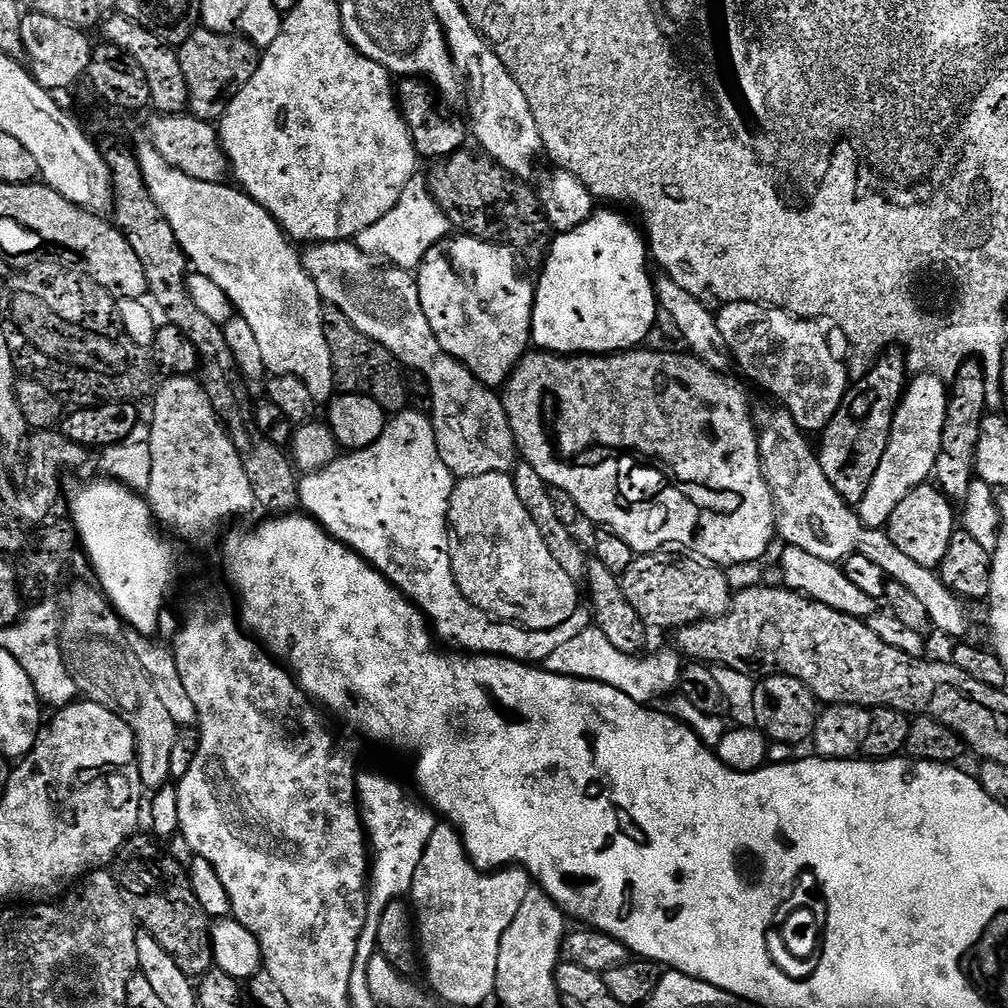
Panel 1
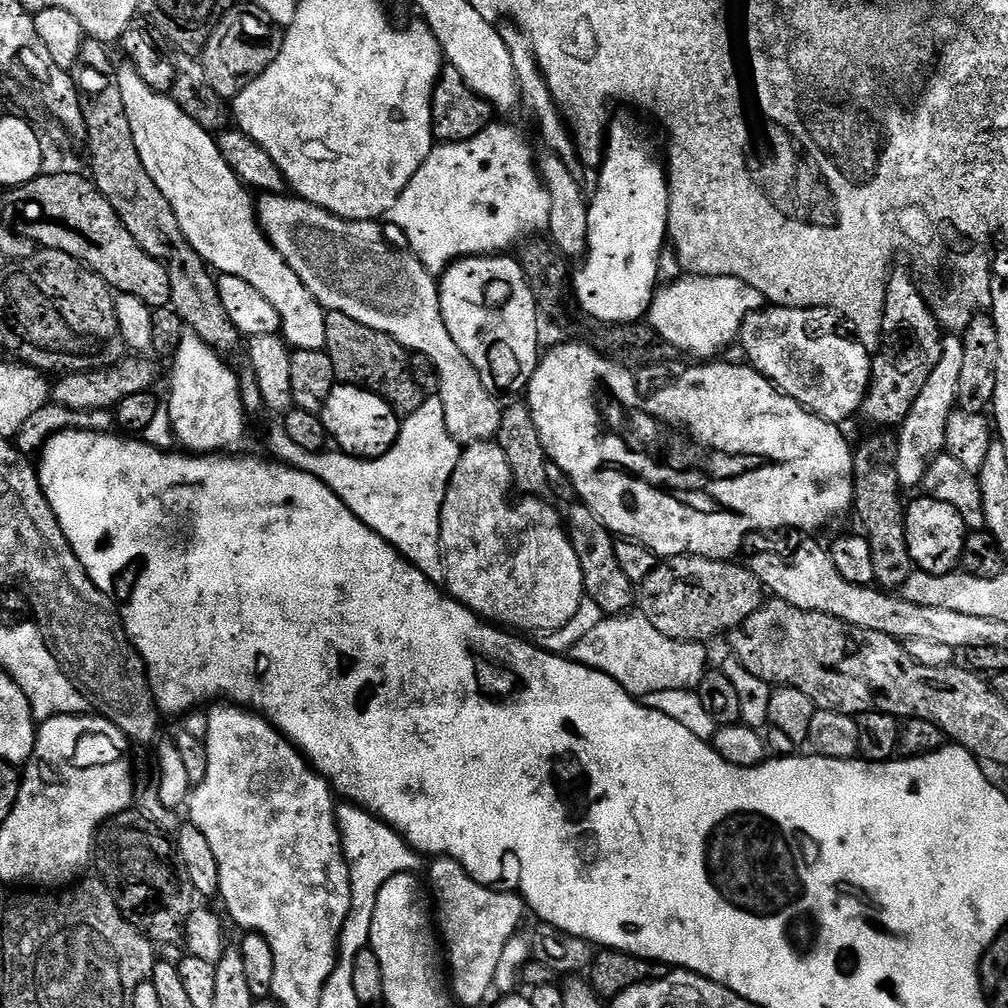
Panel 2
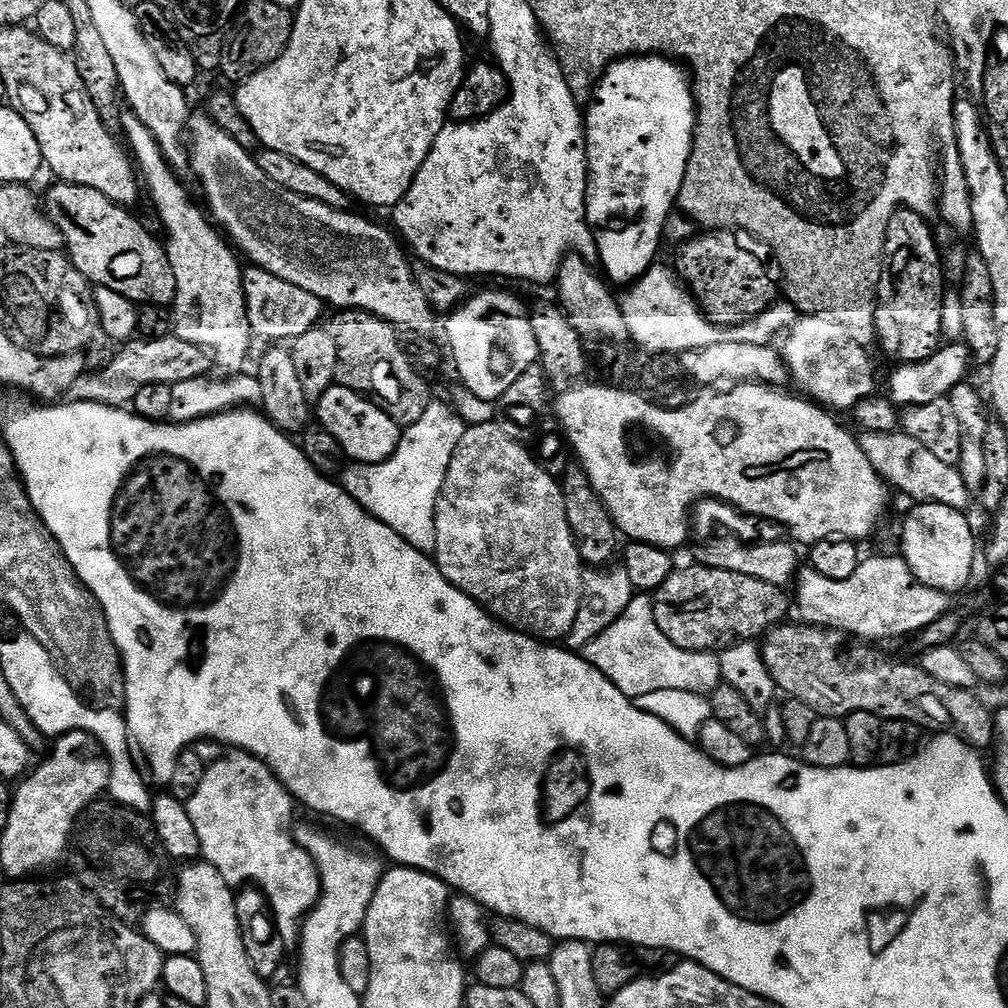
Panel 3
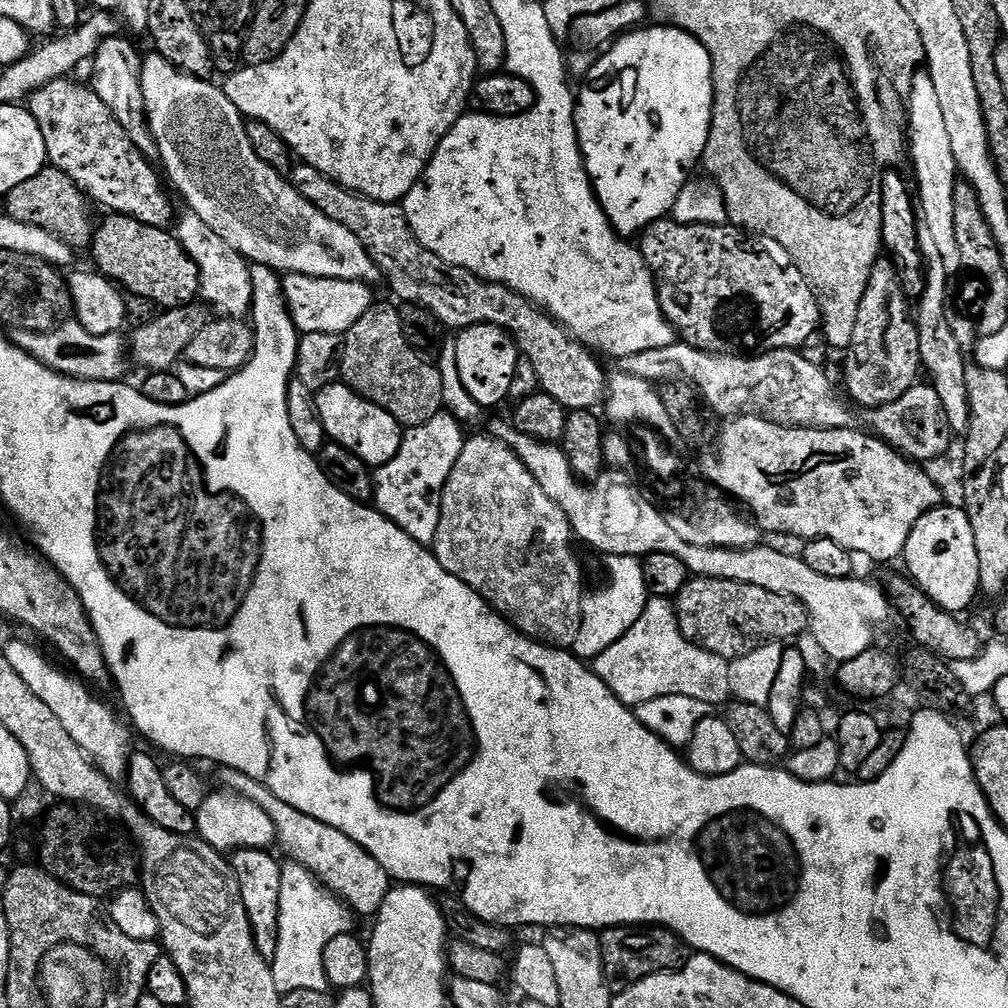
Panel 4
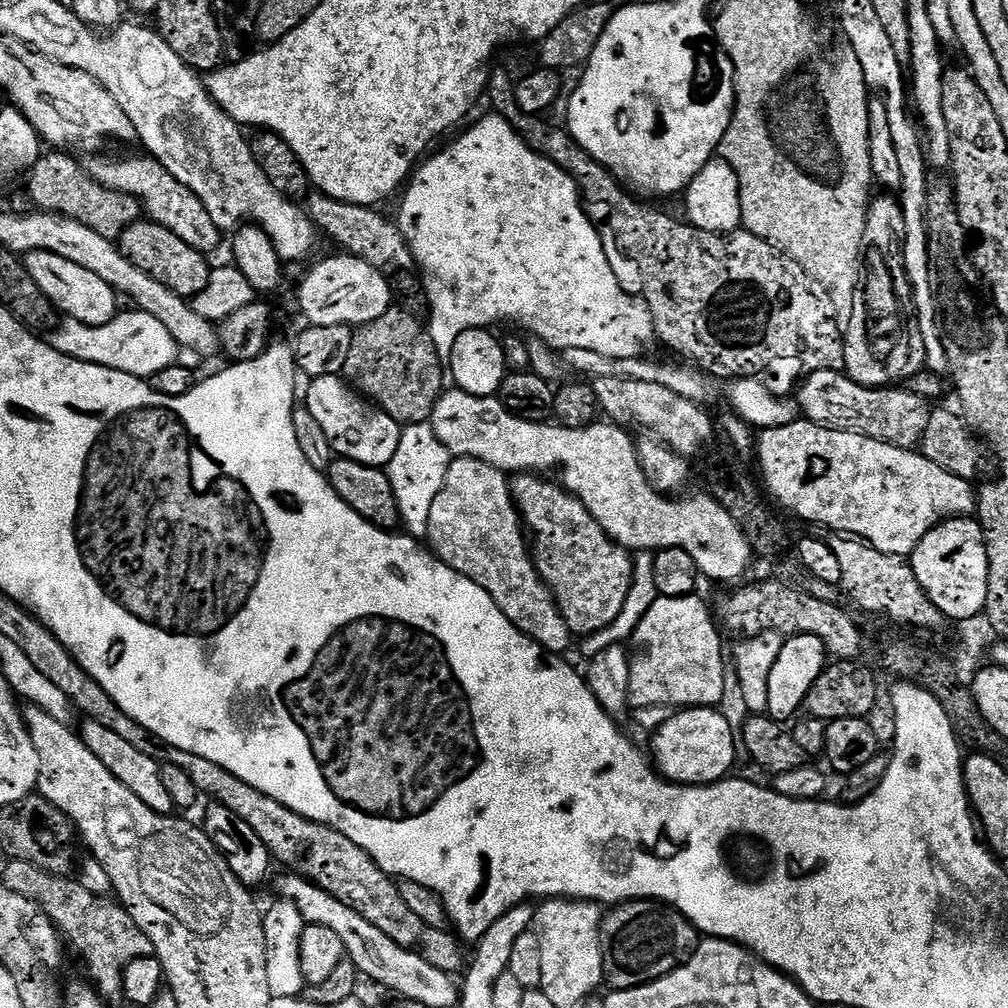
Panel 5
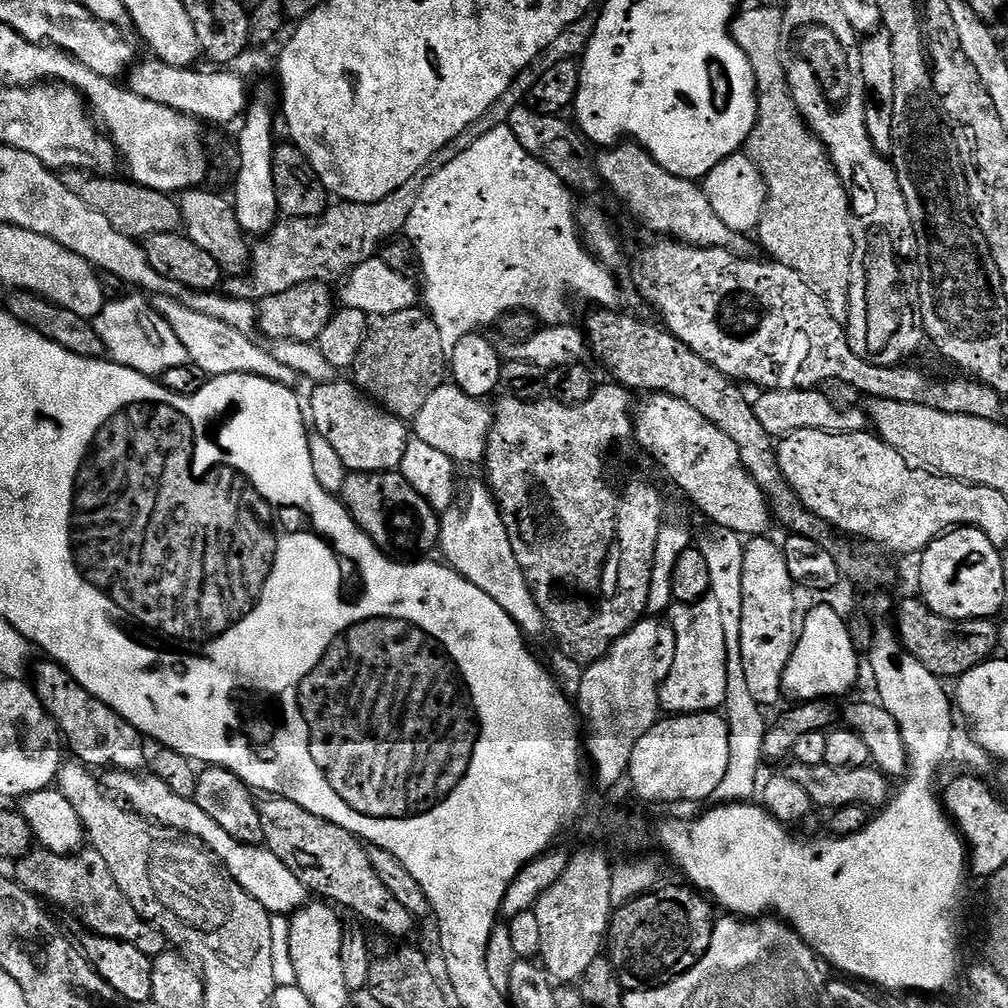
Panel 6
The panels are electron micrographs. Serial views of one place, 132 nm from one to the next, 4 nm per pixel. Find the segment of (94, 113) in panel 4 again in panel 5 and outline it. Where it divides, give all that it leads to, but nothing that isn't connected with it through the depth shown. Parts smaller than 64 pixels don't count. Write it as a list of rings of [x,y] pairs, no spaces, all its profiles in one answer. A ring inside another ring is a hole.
[[[96,154],[87,161],[86,167],[90,175],[102,186],[106,186],[115,192],[130,194],[141,209],[146,213],[147,219],[158,226],[166,226],[170,234],[178,234],[186,246],[194,246],[194,250],[205,254],[212,254],[212,251],[220,244],[222,229],[214,226],[214,218],[206,214],[206,206],[202,206],[202,198],[194,194],[166,166],[162,166],[151,156],[139,154],[140,156],[124,156],[121,160],[107,160],[104,154]]]

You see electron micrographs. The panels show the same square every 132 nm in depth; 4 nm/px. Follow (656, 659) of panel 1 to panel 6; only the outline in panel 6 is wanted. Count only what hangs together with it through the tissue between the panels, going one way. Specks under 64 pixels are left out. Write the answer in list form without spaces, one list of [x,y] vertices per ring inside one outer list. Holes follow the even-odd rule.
[[[711,595],[692,604],[673,603],[666,613],[676,635],[674,666],[660,688],[660,707],[668,714],[716,712],[726,698],[727,648],[721,609]]]

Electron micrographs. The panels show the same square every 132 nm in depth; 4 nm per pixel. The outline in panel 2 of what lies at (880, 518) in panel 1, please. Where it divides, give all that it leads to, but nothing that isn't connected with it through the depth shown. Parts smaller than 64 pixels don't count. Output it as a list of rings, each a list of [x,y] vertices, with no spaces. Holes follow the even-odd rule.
[[[950,334],[942,341],[942,357],[935,366],[930,378],[926,380],[926,385],[922,388],[922,393],[914,400],[909,414],[898,426],[896,434],[896,476],[901,487],[919,487],[931,463],[931,459],[939,455],[946,446],[945,432],[948,420],[955,409],[958,379],[963,365],[963,344],[961,337]]]

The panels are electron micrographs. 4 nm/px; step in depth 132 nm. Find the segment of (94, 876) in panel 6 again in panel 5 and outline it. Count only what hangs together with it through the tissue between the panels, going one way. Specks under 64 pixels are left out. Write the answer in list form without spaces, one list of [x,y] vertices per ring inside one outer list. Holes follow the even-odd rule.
[[[8,860],[5,865],[3,884],[14,890],[14,894],[22,894],[22,898],[30,898],[38,906],[42,906],[45,914],[60,929],[67,947],[71,951],[73,948],[82,959],[88,960],[88,972],[98,985],[101,997],[119,997],[124,971],[130,966],[130,962],[156,956],[155,939],[149,933],[147,936],[136,925],[133,913],[115,899],[90,894],[90,890],[86,890],[75,879],[43,872],[41,868],[30,866],[30,862]]]

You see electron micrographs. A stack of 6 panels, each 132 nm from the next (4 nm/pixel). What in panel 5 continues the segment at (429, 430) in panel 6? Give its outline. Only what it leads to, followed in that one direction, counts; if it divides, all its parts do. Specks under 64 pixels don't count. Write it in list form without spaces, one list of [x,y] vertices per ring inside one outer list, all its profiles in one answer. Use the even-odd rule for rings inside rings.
[[[448,390],[441,395],[439,402],[434,406],[432,411],[431,426],[434,434],[438,434],[438,440],[442,442],[442,446],[446,446],[446,450],[452,453],[453,457],[465,456],[466,458],[478,458],[482,462],[486,462],[490,466],[494,466],[499,472],[505,474],[552,474],[555,468],[560,468],[559,479],[562,481],[562,487],[565,492],[570,492],[578,497],[582,502],[582,506],[586,506],[586,510],[590,510],[592,517],[598,522],[598,526],[602,526],[602,530],[622,548],[629,550],[661,550],[665,548],[681,548],[697,564],[697,570],[701,577],[709,576],[712,580],[736,580],[754,561],[754,553],[750,542],[746,538],[746,534],[742,534],[742,530],[738,526],[738,522],[734,522],[734,518],[730,518],[730,514],[726,514],[726,510],[722,505],[712,497],[711,494],[703,494],[704,496],[688,496],[685,500],[676,500],[680,498],[669,498],[667,495],[661,494],[656,485],[648,479],[645,465],[640,462],[640,455],[636,452],[636,440],[628,437],[623,427],[619,424],[611,422],[597,422],[586,426],[585,428],[565,428],[556,422],[537,422],[534,420],[523,420],[518,418],[512,411],[503,404],[496,396],[475,396],[474,394],[466,394],[459,390]]]

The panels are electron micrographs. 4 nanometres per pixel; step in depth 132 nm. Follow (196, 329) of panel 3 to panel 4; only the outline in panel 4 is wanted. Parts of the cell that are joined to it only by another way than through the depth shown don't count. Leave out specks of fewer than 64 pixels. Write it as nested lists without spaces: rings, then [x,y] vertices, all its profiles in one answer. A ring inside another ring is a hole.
[[[115,35],[101,41],[90,62],[92,68],[92,80],[90,87],[92,92],[98,95],[114,114],[114,118],[126,130],[127,136],[145,157],[151,161],[157,161],[160,156],[157,142],[148,128],[147,116],[144,110],[144,99],[142,98],[139,78],[140,54],[137,54],[133,44]],[[184,214],[177,219],[174,235],[184,251],[187,252],[199,269],[201,299],[211,306],[219,317],[229,319],[245,319],[251,311],[253,288],[250,282],[249,270],[251,265],[244,256],[238,255],[214,230],[202,222],[198,215]]]

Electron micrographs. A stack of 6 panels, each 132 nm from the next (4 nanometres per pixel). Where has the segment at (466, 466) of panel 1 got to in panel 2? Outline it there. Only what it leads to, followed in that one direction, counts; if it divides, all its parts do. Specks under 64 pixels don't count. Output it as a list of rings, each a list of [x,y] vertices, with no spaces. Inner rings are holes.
[[[264,194],[261,200],[255,201],[256,220],[264,231],[264,237],[282,256],[286,266],[298,274],[306,290],[310,290],[313,298],[328,312],[346,314],[346,318],[354,318],[354,322],[362,322],[362,326],[385,332],[409,353],[425,356],[436,367],[436,376],[440,379],[438,395],[442,410],[446,410],[446,430],[450,430],[462,446],[491,441],[499,430],[502,404],[486,390],[486,386],[482,386],[478,372],[470,366],[466,354],[458,350],[454,338],[450,338],[450,330],[446,330],[446,322],[442,322],[440,289],[433,273],[425,270],[419,260],[407,251],[395,252],[375,220],[343,220],[341,216],[322,210],[295,194],[276,195],[280,194]]]

